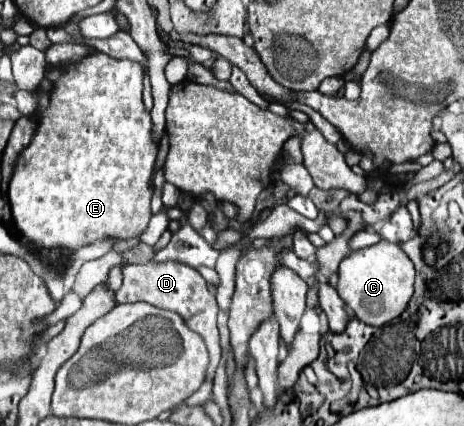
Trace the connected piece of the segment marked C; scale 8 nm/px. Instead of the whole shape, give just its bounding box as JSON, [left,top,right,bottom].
[337,239,413,327]

